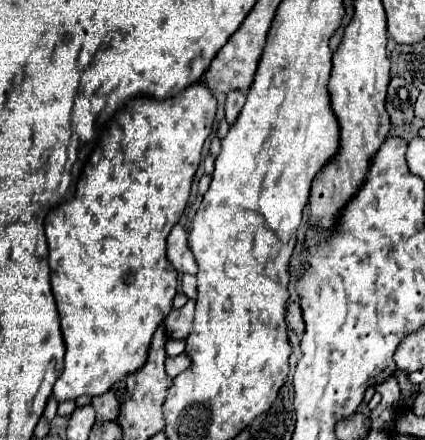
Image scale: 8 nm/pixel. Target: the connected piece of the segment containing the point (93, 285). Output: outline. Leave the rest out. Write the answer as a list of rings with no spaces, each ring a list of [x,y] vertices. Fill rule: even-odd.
[[[197,83],[191,85],[189,89],[181,91],[177,97],[171,97],[171,99],[165,99],[165,101],[153,101],[151,97],[137,97],[137,99],[133,99],[101,131],[101,139],[99,139],[95,151],[91,153],[89,161],[85,163],[85,169],[81,171],[75,197],[71,201],[67,201],[67,203],[61,203],[61,207],[55,207],[47,215],[47,219],[45,219],[45,235],[47,235],[47,243],[49,243],[51,287],[53,287],[53,295],[55,295],[55,301],[57,301],[57,311],[59,311],[59,317],[61,317],[61,331],[63,331],[63,339],[65,339],[65,347],[67,347],[63,373],[57,379],[55,387],[53,387],[53,397],[55,397],[57,403],[75,401],[81,395],[89,395],[89,397],[103,395],[115,383],[123,381],[129,373],[137,371],[147,361],[147,353],[149,353],[149,347],[151,347],[153,333],[155,333],[157,325],[173,309],[173,297],[177,293],[177,271],[175,271],[175,267],[167,259],[165,239],[167,239],[167,233],[173,229],[173,225],[179,221],[179,217],[183,215],[183,211],[187,207],[189,193],[191,193],[191,181],[193,181],[193,175],[195,175],[195,171],[199,167],[199,161],[201,161],[203,143],[205,143],[205,139],[211,133],[215,111],[217,111],[215,97],[209,93],[207,87],[197,85]]]

